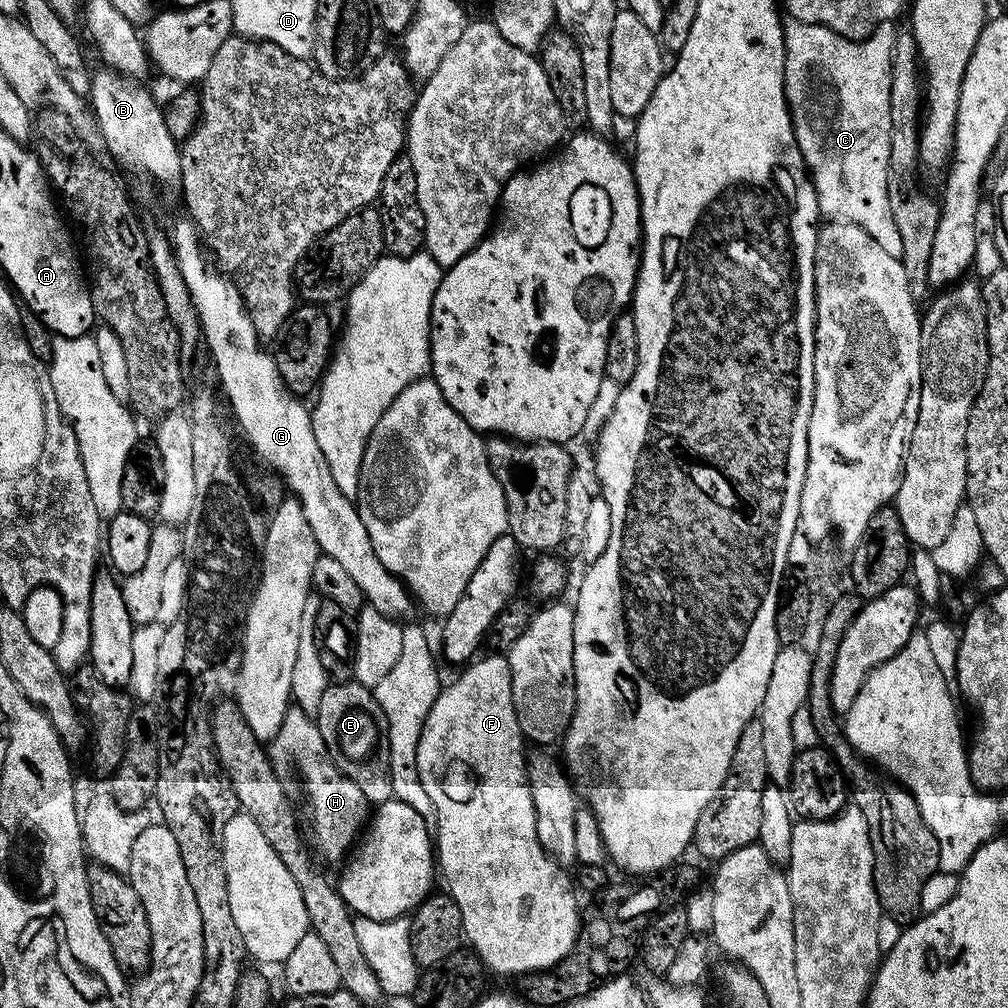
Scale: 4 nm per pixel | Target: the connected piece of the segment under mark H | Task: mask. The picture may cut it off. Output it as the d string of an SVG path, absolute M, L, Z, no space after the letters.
M297 706L289 707L282 718L282 724L278 726L278 734L267 745L266 751L277 769L285 770L284 768L293 764L300 771L300 780L304 783L304 796L308 799L308 820L312 823L311 847L313 849L316 847L324 860L341 859L340 861L343 861L349 855L353 845L357 843L362 829L369 823L370 805L366 794L362 794L362 790L358 790L358 786L350 782L350 778L332 761L332 755L328 753L328 747L318 730L315 719Z

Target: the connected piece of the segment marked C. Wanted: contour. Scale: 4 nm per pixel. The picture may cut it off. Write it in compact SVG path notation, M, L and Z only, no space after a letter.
M791 18L783 21L784 26L784 93L788 99L788 111L792 114L792 125L798 142L798 150L808 167L808 175L812 177L812 185L816 187L816 197L820 207L821 217L832 222L857 224L886 250L886 254L899 256L902 250L902 238L898 238L898 226L894 226L894 218L890 214L890 198L888 197L888 178L892 162L892 107L890 94L892 93L892 47L896 41L897 29L891 23L880 24L864 40L848 40L838 34L833 28L821 24L807 24L801 20Z

